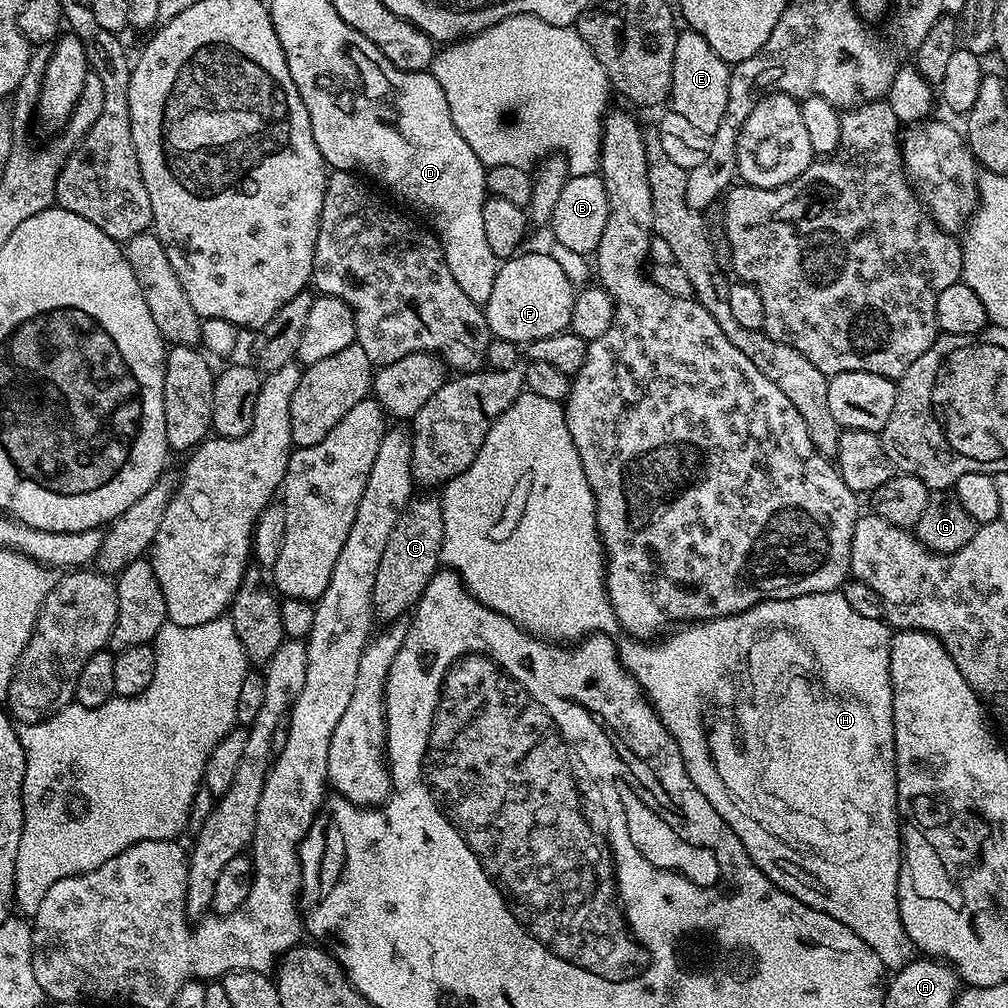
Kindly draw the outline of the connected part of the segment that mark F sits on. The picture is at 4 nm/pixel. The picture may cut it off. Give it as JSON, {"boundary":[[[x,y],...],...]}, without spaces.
{"boundary":[[[547,251],[527,252],[509,256],[496,269],[490,298],[482,307],[488,331],[497,340],[514,342],[517,346],[533,344],[535,340],[550,338],[569,331],[570,314],[574,314],[577,289],[566,278],[558,262]]]}

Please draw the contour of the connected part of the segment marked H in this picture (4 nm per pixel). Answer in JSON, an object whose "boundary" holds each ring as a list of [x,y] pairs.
{"boundary":[[[837,590],[822,594],[802,594],[798,598],[786,598],[785,600],[763,600],[760,604],[755,604],[750,610],[739,612],[733,616],[685,623],[683,626],[677,627],[671,634],[665,635],[663,637],[664,644],[624,638],[624,641],[622,639],[619,641],[618,655],[620,663],[635,678],[641,692],[647,696],[648,703],[651,704],[652,711],[662,722],[662,726],[666,726],[666,730],[672,735],[674,742],[678,742],[678,750],[682,754],[684,768],[690,774],[690,782],[694,782],[694,786],[698,786],[698,790],[702,790],[702,794],[706,794],[706,802],[710,802],[710,806],[714,806],[714,810],[718,810],[718,814],[722,814],[722,818],[728,823],[730,830],[734,830],[734,834],[738,834],[742,846],[746,846],[746,854],[750,854],[750,858],[756,863],[758,870],[762,870],[762,874],[766,874],[766,878],[770,878],[770,882],[781,888],[783,892],[798,898],[798,902],[802,902],[814,910],[822,910],[822,914],[830,914],[830,918],[842,922],[842,926],[850,926],[850,930],[854,930],[854,934],[858,934],[858,938],[862,938],[862,942],[866,942],[866,946],[870,946],[870,950],[874,954],[878,954],[885,969],[895,970],[905,968],[913,960],[914,949],[910,942],[910,934],[906,934],[906,926],[902,926],[902,918],[898,910],[902,824],[898,819],[896,810],[896,772],[894,769],[894,745],[892,743],[892,679],[890,678],[890,646],[892,642],[889,625],[883,619],[877,618],[875,620],[874,617],[859,612],[842,593],[843,591]]]}

